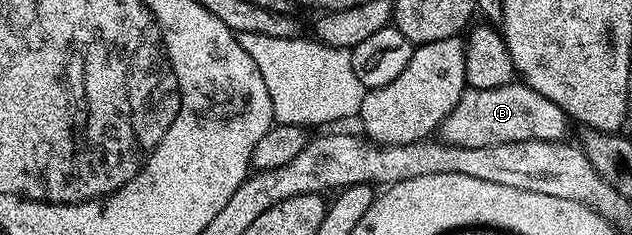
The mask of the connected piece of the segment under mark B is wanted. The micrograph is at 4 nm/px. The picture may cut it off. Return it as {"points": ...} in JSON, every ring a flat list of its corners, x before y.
{"points":[[512,81,497,89,468,87,461,101,445,117,441,128,442,142,465,149,485,149,485,145,505,145,509,141,566,140,569,118,549,97,541,97,526,83]]}

